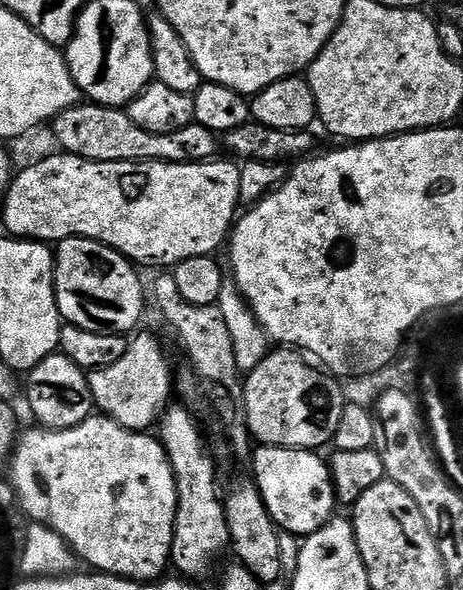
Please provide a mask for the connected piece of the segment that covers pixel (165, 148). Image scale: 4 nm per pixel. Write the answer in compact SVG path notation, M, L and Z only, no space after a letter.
M90 101L80 102L78 107L70 107L55 116L55 139L60 143L62 150L69 155L76 155L89 161L98 163L210 163L221 151L221 139L218 134L205 125L192 122L181 129L173 129L173 133L149 133L137 125L127 116L126 110L118 107L100 107L98 103Z

